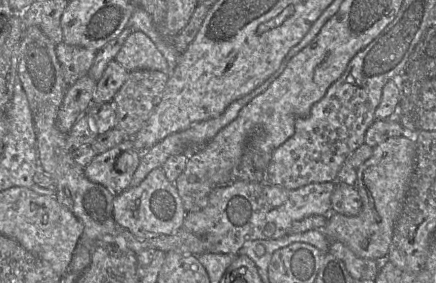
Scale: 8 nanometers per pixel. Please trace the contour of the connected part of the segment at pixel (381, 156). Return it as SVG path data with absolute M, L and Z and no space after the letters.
M410 134L388 138L373 147L371 156L357 169L355 186L362 201L361 211L355 216L331 212L323 228L326 237L343 243L358 257L383 262L413 177L415 156L414 136Z

